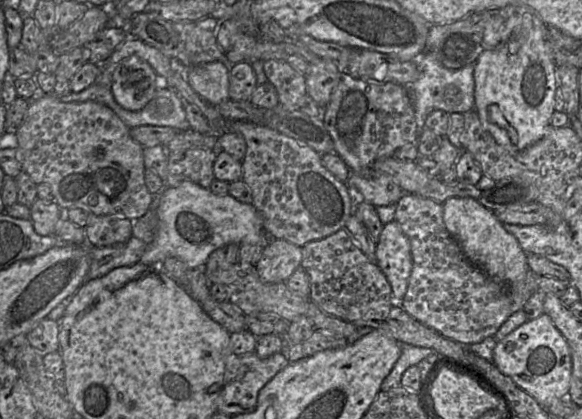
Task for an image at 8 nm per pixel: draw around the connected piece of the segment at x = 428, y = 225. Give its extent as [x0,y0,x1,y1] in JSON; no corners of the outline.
[395,194,538,345]

